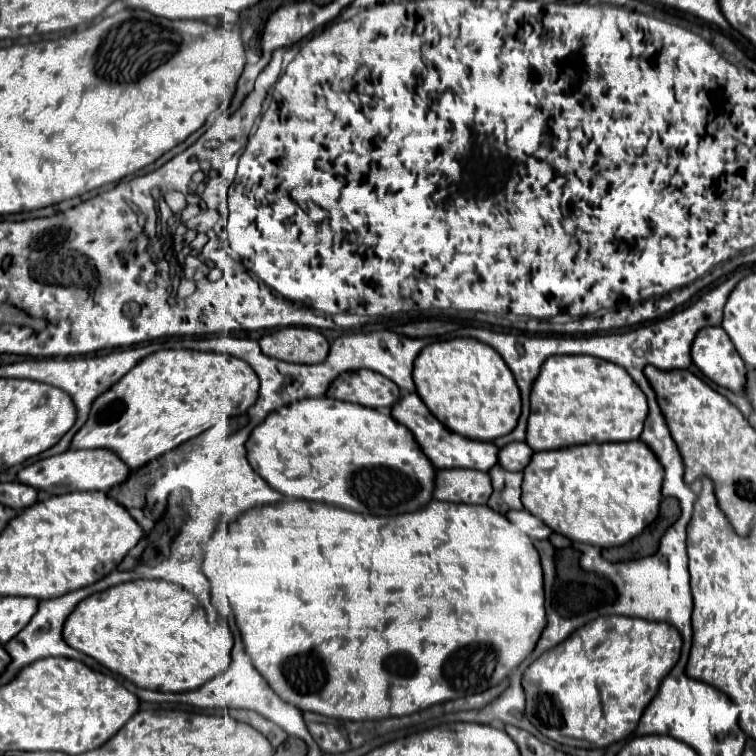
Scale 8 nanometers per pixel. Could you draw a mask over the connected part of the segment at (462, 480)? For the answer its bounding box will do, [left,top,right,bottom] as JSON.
[433,470,491,504]

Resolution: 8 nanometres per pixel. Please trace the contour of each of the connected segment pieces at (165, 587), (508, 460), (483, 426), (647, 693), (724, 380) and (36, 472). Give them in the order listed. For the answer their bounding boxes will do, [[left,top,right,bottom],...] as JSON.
[[63,580,233,692],[497,442,533,472],[413,338,521,442],[523,616,681,748],[691,326,747,392],[17,450,129,494]]

